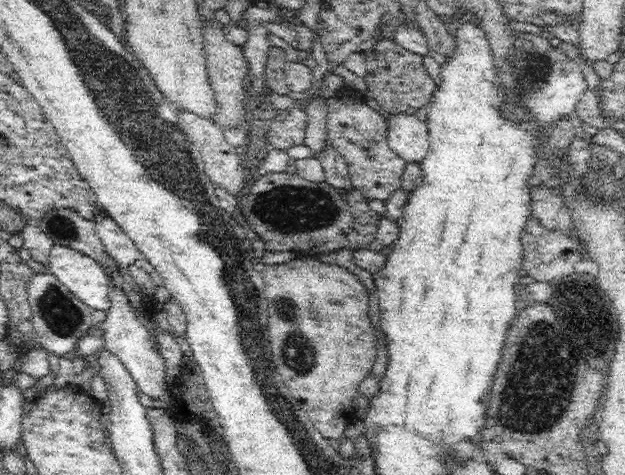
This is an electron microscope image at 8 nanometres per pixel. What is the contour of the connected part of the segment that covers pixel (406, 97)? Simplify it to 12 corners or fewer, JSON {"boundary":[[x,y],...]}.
{"boundary":[[382,39],[363,78],[378,105],[413,113],[436,85],[423,56]]}

